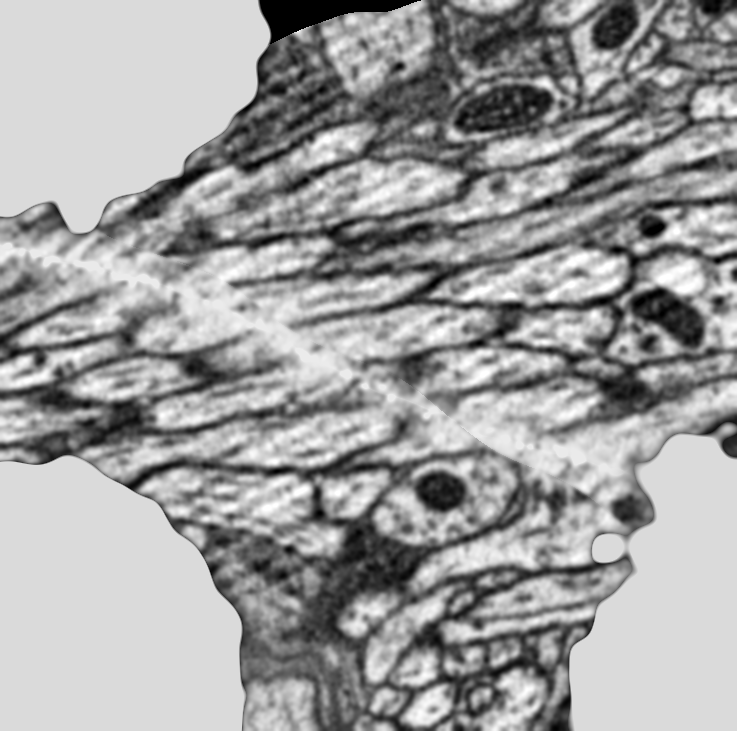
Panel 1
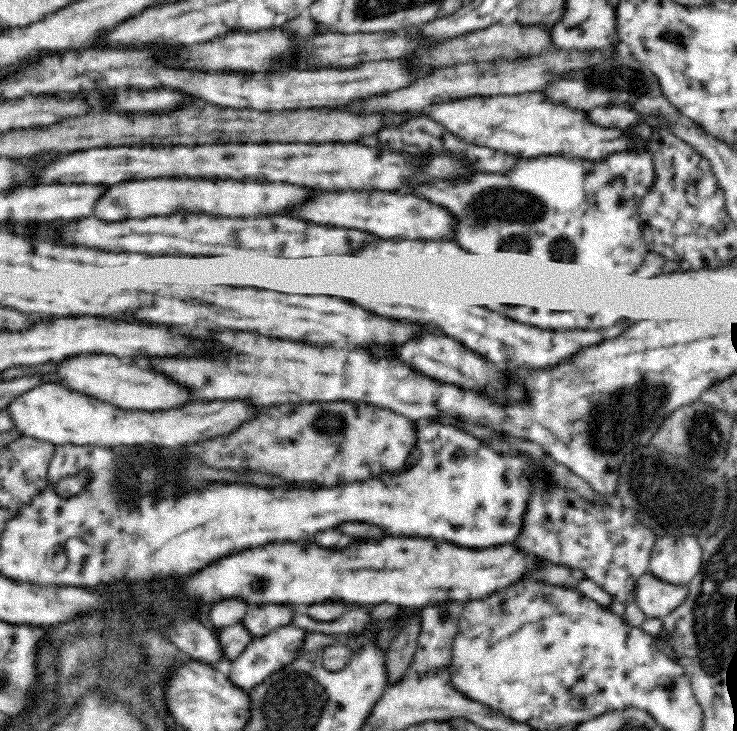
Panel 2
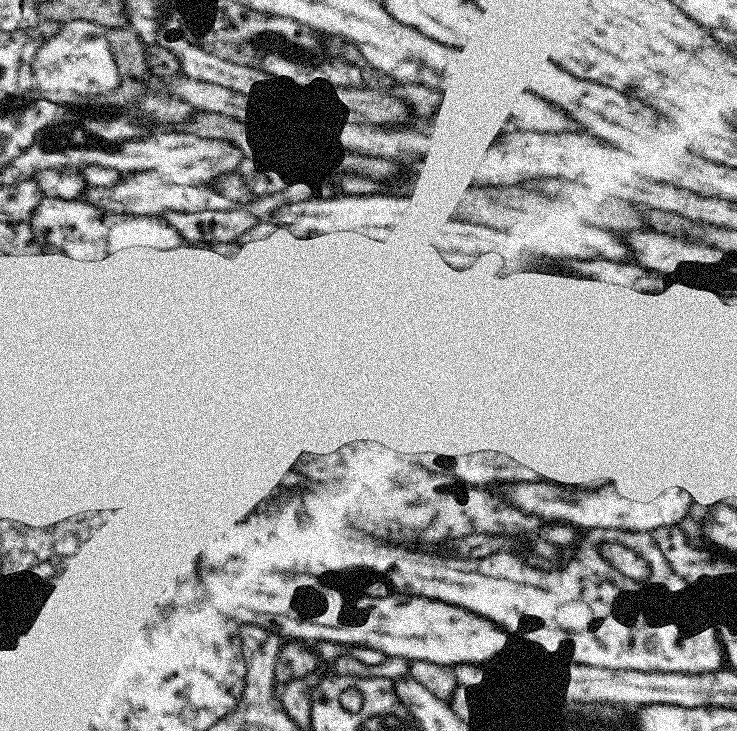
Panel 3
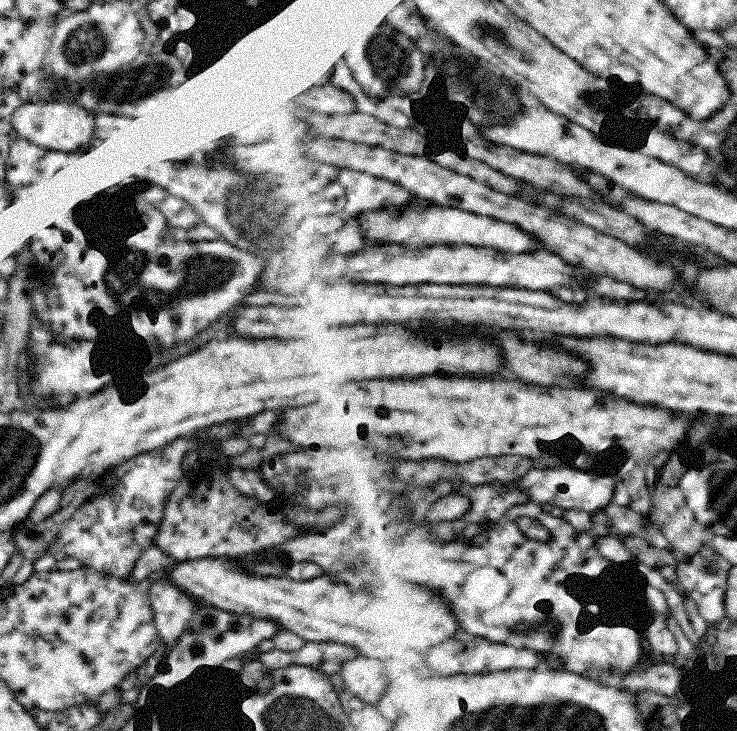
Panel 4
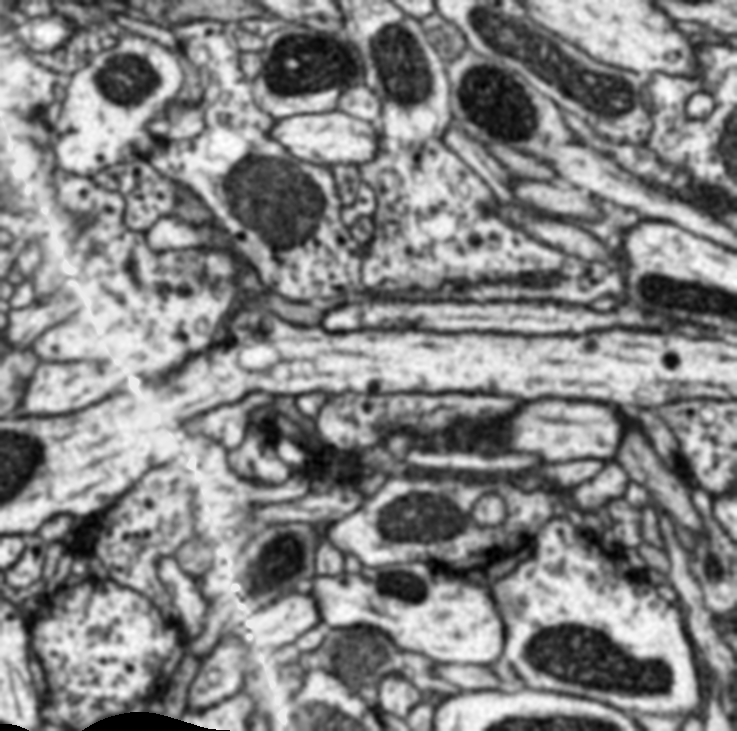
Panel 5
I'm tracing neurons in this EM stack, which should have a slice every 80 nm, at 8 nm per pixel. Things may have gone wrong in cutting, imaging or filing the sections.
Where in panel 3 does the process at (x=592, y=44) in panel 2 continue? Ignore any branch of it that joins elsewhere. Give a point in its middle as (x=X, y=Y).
(x=79, y=61)

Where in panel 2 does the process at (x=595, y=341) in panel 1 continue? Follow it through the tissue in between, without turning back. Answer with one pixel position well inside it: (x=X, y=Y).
(x=397, y=214)

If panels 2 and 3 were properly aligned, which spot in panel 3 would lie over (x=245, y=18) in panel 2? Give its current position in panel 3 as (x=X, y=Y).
(x=417, y=68)

